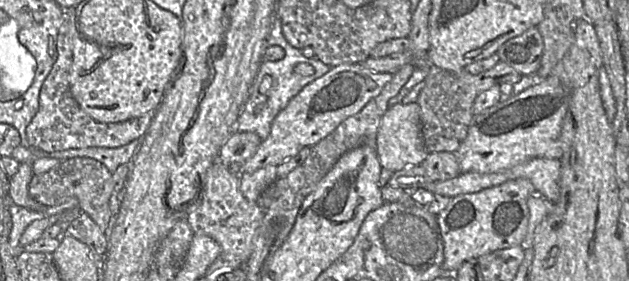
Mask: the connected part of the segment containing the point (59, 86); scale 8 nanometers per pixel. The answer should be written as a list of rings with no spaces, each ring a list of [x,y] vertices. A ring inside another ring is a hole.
[[[67,19],[60,27],[56,46],[57,59],[40,89],[38,111],[26,128],[28,146],[45,152],[52,152],[88,147],[115,148],[132,140],[141,139],[149,128],[153,113],[146,113],[122,122],[98,122],[84,112],[72,96],[69,75],[73,52],[71,25]]]

